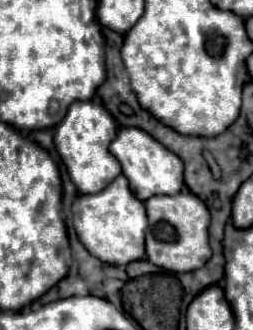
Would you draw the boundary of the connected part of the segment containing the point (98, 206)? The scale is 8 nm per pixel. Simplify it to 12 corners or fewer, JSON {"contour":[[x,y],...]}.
{"contour":[[126,177],[72,203],[80,243],[100,261],[144,257],[144,203]]}

